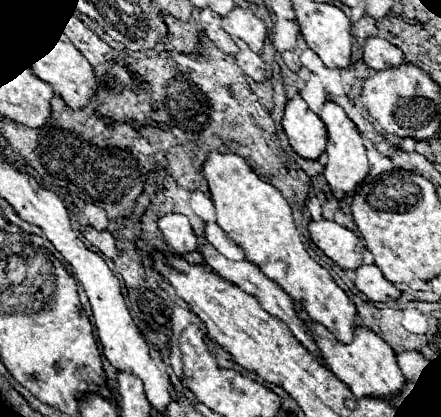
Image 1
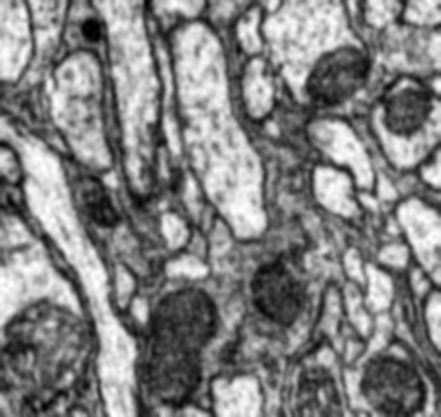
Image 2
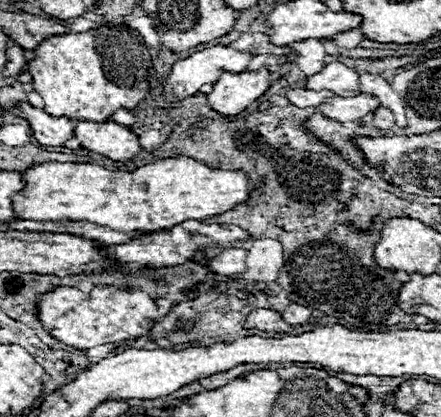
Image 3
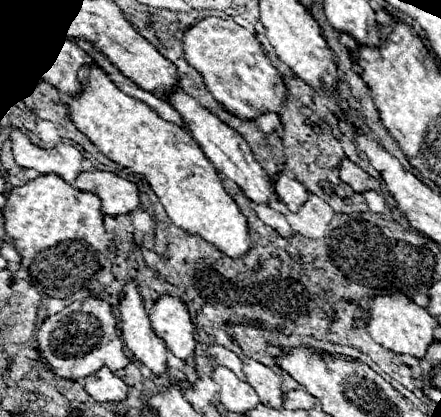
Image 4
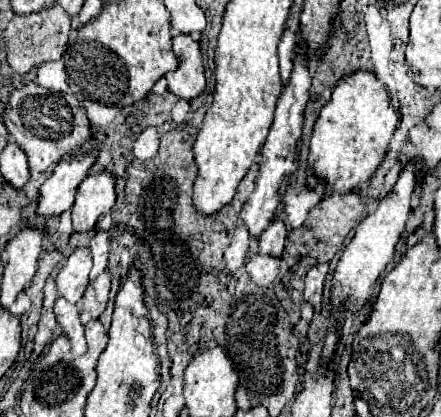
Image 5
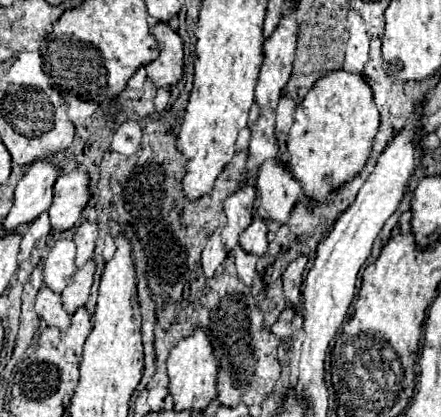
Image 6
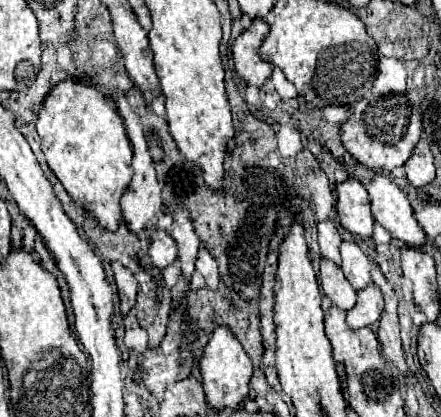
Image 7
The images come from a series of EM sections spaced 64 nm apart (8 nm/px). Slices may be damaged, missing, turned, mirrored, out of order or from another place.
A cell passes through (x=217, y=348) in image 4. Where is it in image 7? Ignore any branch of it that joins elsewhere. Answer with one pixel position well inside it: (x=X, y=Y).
(x=327, y=236)

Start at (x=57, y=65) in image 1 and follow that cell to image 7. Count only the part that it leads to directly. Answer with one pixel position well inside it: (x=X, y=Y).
(x=225, y=369)

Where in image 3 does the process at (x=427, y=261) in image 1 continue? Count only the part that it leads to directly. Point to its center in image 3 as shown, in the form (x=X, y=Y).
(x=89, y=77)

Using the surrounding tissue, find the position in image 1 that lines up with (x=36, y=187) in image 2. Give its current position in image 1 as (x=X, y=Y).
(x=130, y=370)

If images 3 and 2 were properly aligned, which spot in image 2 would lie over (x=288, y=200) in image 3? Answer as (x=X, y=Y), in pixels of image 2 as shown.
(x=246, y=272)

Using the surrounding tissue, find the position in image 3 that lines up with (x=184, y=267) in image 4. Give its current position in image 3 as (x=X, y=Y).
(x=207, y=136)

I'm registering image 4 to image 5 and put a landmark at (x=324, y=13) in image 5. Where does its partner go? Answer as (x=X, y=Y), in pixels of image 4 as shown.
(x=122, y=39)

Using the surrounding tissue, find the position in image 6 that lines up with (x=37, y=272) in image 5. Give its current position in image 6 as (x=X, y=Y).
(x=17, y=267)

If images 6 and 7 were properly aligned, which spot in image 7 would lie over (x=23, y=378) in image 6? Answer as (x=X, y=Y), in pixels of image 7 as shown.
(x=398, y=383)

